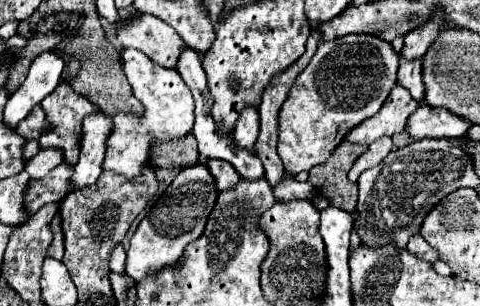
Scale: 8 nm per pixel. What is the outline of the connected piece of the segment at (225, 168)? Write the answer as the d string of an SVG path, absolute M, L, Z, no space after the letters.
M207 159L207 169L209 173L213 175L213 179L217 181L217 189L223 191L227 187L233 187L239 177L237 177L237 171L233 169L233 165L229 165L227 161L221 161L221 159Z

